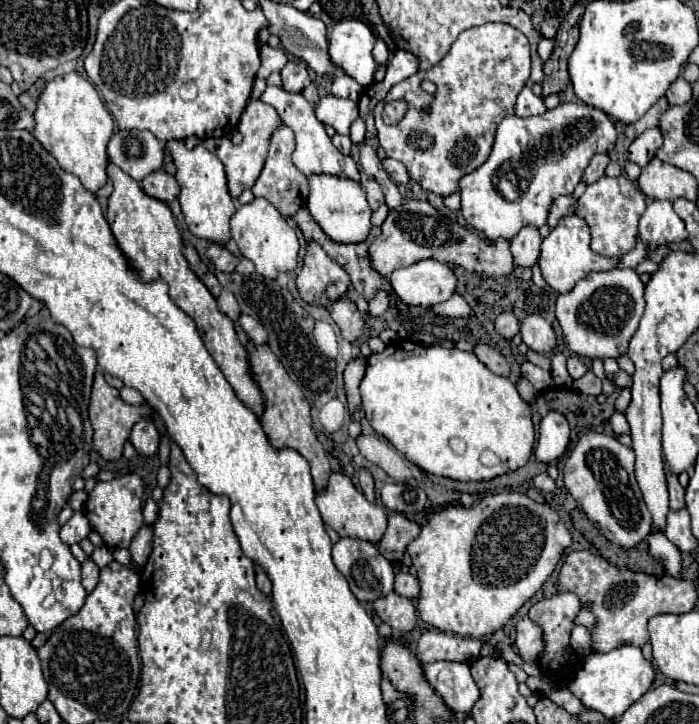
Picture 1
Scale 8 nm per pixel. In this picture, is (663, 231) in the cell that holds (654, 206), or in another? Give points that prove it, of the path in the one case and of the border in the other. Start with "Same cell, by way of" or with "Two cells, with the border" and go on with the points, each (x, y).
Same cell, by way of (660, 219)

